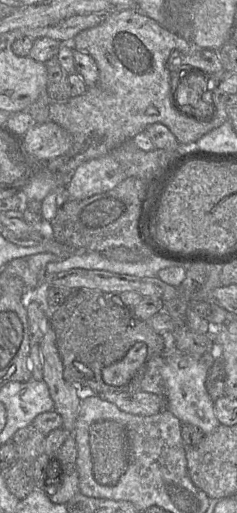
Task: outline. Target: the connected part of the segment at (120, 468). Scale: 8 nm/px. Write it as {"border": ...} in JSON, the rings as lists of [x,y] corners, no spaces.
{"border":[[[100,420],[89,428],[89,447],[94,479],[114,486],[128,467],[128,439],[125,427],[113,420]]]}

